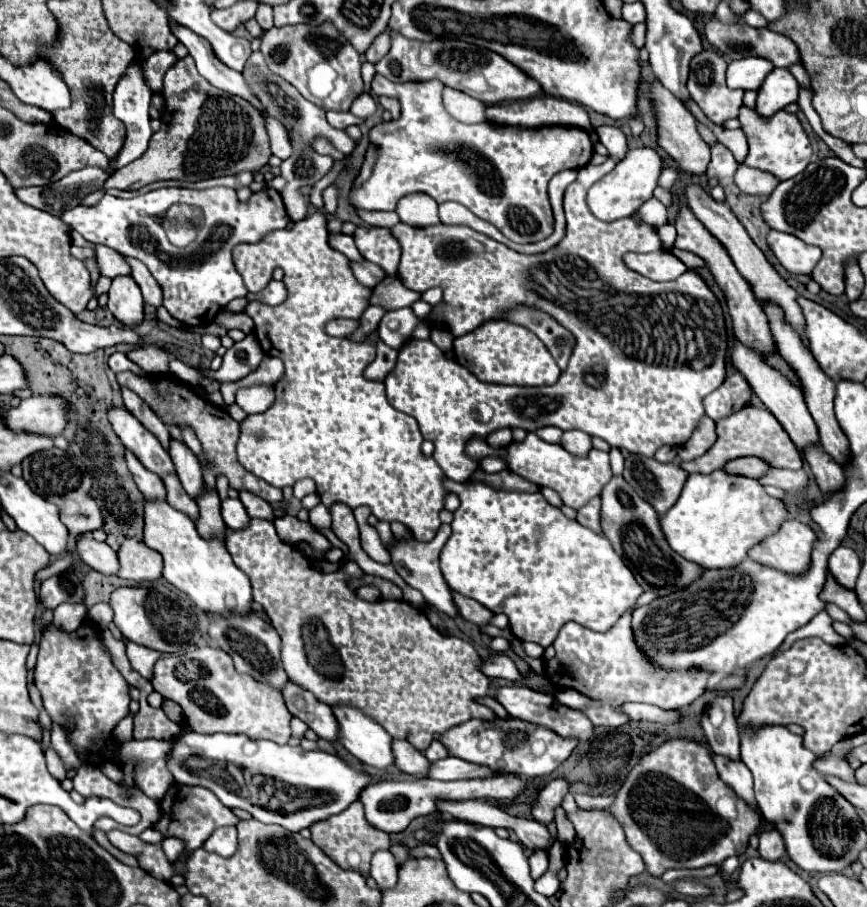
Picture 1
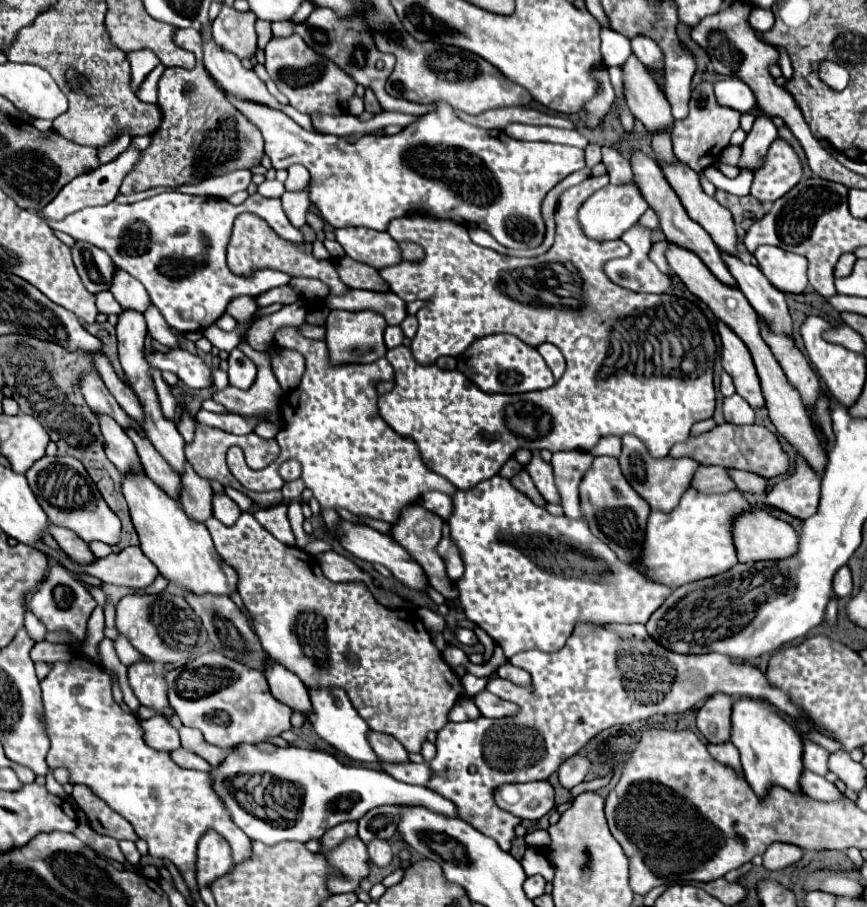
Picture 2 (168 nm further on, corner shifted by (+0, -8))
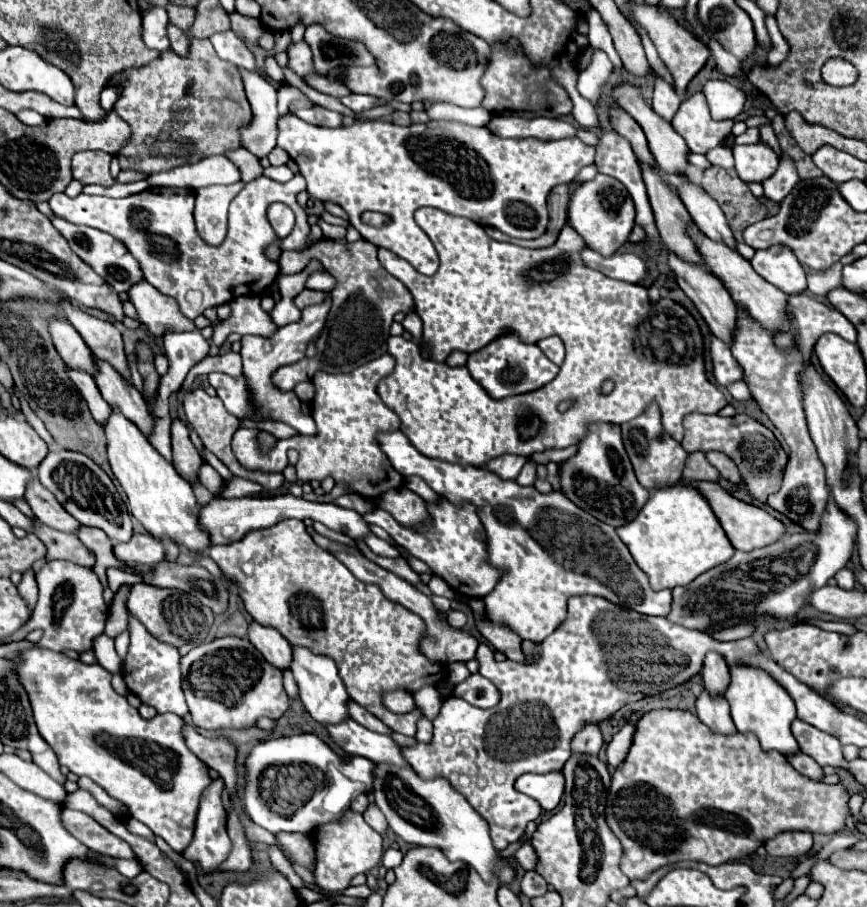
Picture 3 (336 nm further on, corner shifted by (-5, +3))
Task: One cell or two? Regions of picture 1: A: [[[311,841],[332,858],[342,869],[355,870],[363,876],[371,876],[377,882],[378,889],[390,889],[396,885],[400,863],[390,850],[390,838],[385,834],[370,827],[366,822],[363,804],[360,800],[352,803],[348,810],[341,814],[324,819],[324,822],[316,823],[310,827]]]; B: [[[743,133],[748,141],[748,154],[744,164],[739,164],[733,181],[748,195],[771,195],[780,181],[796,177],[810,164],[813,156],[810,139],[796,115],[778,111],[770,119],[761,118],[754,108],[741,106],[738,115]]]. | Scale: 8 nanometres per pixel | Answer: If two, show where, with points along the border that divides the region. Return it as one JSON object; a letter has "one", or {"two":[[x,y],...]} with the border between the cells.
{"A":{"two":[[389,848],[381,848],[373,853],[369,874]]},"B":{"two":[[743,164],[765,170],[779,181]]}}

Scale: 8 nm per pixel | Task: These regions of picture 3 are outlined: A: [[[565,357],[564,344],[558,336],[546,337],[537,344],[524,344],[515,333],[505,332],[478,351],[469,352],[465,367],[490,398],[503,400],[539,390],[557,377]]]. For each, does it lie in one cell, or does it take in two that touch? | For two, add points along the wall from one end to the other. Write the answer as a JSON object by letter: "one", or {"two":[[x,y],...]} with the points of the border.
{"A":{"two":[[537,344],[537,347],[558,367]]}}

